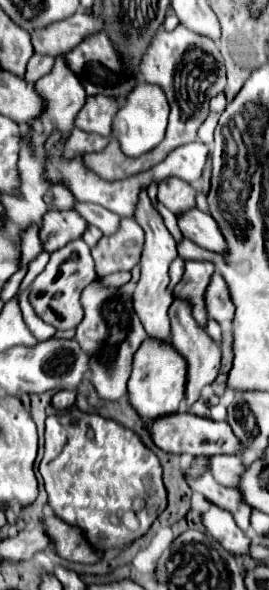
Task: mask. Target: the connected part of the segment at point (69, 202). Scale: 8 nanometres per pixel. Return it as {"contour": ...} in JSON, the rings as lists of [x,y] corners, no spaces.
{"contour":[[[54,186],[50,190],[52,194],[52,202],[48,204],[48,210],[66,210],[70,206],[74,206],[74,198],[70,198],[70,194],[66,194],[66,190],[62,190],[62,186]]]}

